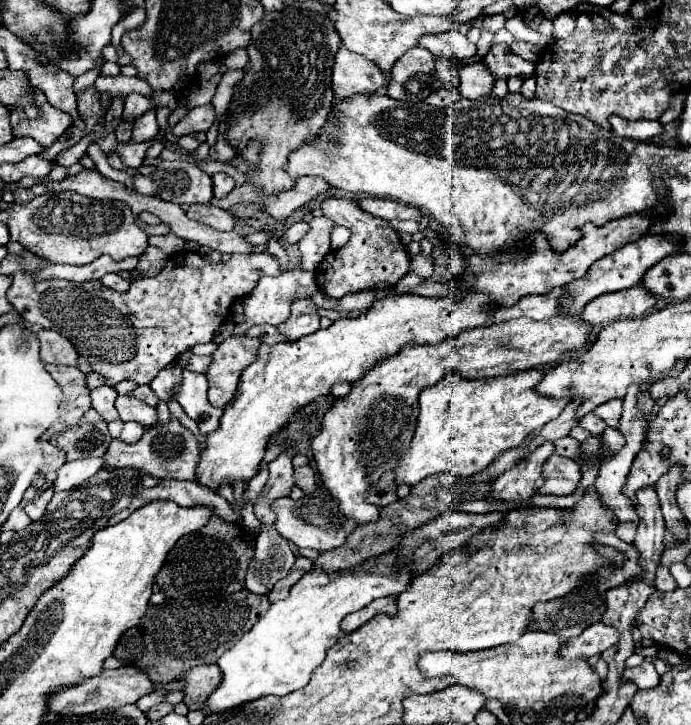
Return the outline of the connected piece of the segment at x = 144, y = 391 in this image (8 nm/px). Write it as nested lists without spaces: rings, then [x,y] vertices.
[[[136,386],[132,392],[130,392],[132,398],[138,398],[138,400],[144,400],[146,404],[150,406],[156,406],[158,404],[158,396],[148,388],[148,386]]]

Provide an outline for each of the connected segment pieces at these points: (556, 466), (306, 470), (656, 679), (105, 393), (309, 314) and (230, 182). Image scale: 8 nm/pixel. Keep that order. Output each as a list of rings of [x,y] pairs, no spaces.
[[[552,454],[548,458],[548,462],[544,464],[544,478],[546,478],[546,482],[540,488],[540,494],[566,496],[578,488],[580,480],[582,480],[582,472],[574,460]]]
[[[300,466],[294,470],[294,482],[304,490],[304,494],[312,494],[316,490],[316,474],[312,466]]]
[[[644,660],[636,668],[626,668],[624,674],[622,674],[622,678],[624,678],[626,684],[628,682],[636,684],[640,690],[652,690],[652,688],[660,686],[660,676],[654,670],[654,664],[650,660]]]
[[[100,386],[100,388],[92,390],[90,396],[92,396],[92,408],[96,408],[98,414],[100,414],[106,422],[118,418],[116,408],[114,408],[114,400],[116,400],[118,392],[116,392],[114,388],[110,388],[110,386]]]
[[[296,300],[292,304],[292,314],[286,322],[278,326],[278,332],[286,336],[288,342],[296,342],[308,334],[314,334],[320,330],[320,316],[316,312],[316,304],[312,300]]]
[[[224,172],[214,174],[212,182],[214,182],[214,196],[216,198],[224,198],[224,196],[228,196],[234,190],[234,178],[224,174]]]

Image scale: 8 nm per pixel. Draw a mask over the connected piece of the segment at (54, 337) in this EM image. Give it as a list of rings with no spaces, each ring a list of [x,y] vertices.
[[[38,330],[36,338],[40,342],[40,360],[52,362],[52,364],[64,364],[64,366],[76,366],[78,354],[70,340],[66,340],[62,334],[54,330]]]

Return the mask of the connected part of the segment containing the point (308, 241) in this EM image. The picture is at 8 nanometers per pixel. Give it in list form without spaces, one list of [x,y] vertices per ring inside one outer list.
[[[324,216],[312,218],[310,232],[298,242],[306,270],[314,270],[324,260],[324,256],[330,252],[330,230],[332,230],[332,226],[334,226],[334,222],[330,222]]]

